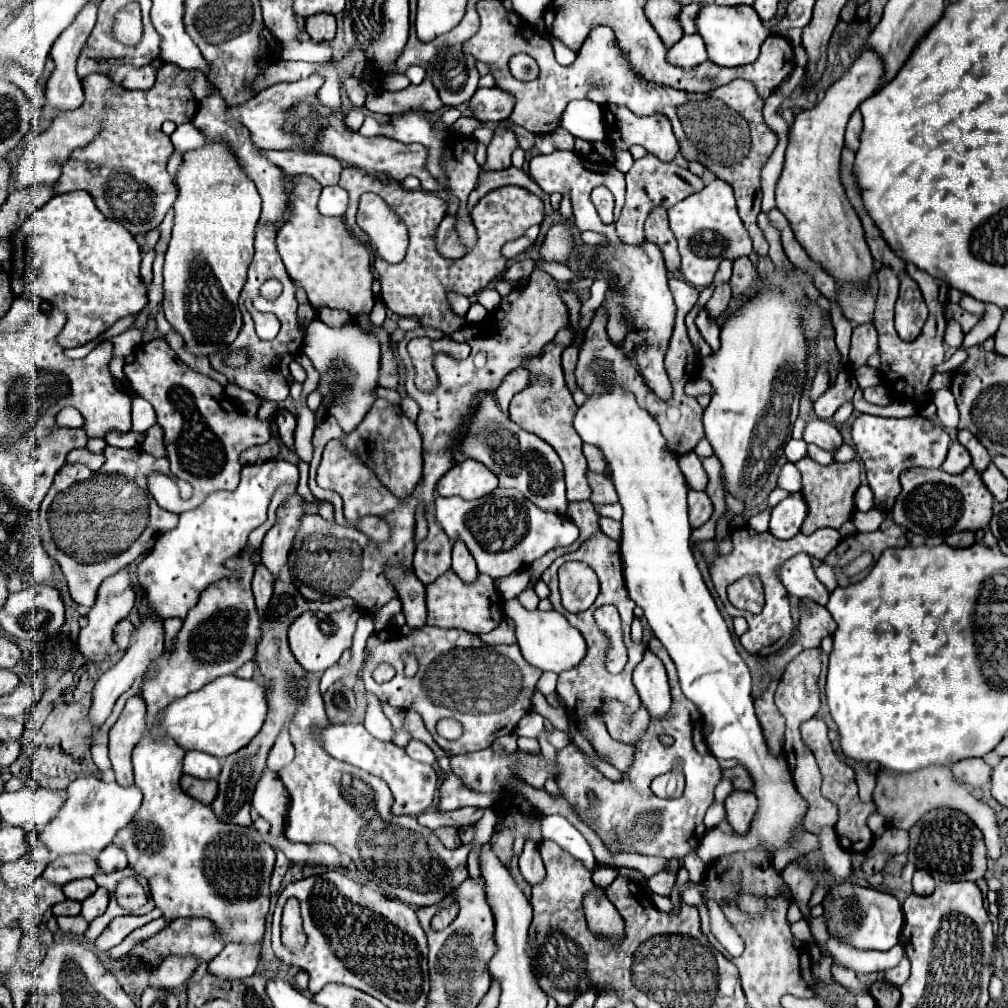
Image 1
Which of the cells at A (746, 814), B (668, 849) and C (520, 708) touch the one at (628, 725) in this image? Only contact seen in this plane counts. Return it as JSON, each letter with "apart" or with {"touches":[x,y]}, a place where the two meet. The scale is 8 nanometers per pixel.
{"A":"apart","B":{"touches":[642,732]},"C":"apart"}

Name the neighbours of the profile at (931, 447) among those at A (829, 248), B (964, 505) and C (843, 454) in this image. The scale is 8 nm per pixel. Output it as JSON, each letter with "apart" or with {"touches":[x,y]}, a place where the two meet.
{"A":"apart","B":{"touches":[922,467]},"C":{"touches":[855,451]}}

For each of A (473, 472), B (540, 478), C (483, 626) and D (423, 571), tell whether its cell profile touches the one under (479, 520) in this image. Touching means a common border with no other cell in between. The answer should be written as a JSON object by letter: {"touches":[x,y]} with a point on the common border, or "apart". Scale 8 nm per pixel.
{"A":{"touches":[468,499]},"B":{"touches":[530,500]},"C":{"touches":[488,575]},"D":{"touches":[444,531]}}

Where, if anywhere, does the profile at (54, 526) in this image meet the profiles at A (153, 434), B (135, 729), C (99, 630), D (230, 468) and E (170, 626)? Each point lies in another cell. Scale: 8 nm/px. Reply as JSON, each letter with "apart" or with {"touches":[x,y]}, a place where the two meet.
{"A":{"touches":[151,454]},"B":"apart","C":{"touches":[102,582]},"D":{"touches":[169,466]},"E":"apart"}

